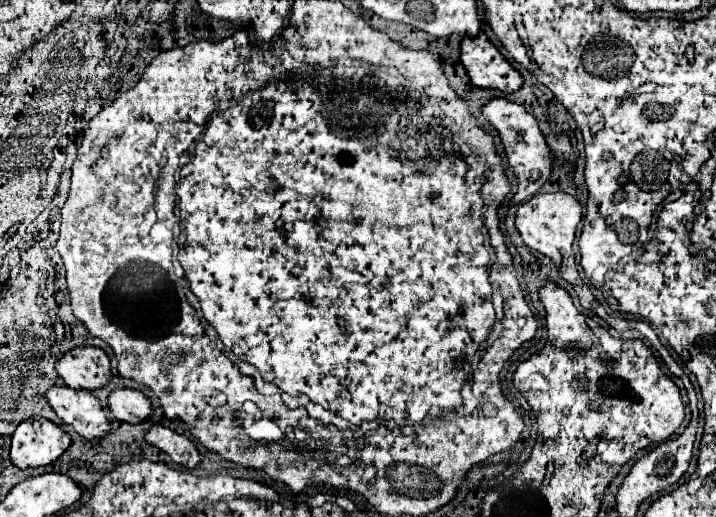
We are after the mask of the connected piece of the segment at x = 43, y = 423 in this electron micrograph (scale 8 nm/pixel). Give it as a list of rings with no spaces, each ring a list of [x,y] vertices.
[[[25,419],[11,437],[11,461],[19,469],[53,463],[67,447],[71,437],[49,419]]]

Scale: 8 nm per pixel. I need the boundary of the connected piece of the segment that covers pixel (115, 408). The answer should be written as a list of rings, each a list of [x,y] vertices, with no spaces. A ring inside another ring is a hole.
[[[115,389],[109,393],[109,411],[119,421],[139,423],[151,415],[151,403],[139,389]]]

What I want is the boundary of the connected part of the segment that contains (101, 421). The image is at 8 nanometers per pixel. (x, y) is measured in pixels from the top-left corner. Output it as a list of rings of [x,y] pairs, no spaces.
[[[55,385],[45,393],[57,417],[85,439],[103,437],[109,431],[103,407],[91,391],[73,391],[65,385]]]

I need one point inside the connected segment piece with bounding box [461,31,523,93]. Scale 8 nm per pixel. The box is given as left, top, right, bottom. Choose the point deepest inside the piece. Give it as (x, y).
(486, 67)

